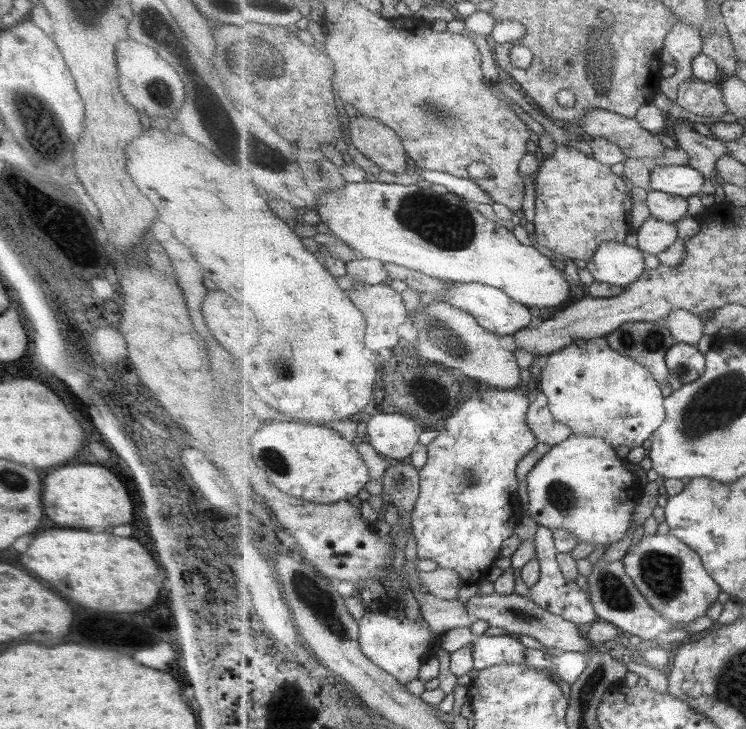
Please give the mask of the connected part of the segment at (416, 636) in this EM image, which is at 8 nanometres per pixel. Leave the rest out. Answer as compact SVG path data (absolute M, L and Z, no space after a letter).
M384 605L377 611L367 611L360 619L360 642L362 652L387 671L399 679L401 684L409 684L419 679L419 666L421 662L433 657L431 655L431 644L433 644L433 631L429 623L420 616L417 621L403 618L391 617L384 611Z

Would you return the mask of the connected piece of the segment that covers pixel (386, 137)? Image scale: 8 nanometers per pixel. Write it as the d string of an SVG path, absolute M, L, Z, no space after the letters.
M360 114L350 119L351 140L365 157L379 169L406 180L406 148L398 132L379 119Z

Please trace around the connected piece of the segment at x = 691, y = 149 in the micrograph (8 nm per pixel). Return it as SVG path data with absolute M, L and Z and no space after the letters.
M680 123L673 130L676 143L689 153L689 166L701 171L707 178L711 178L713 170L716 170L717 160L730 155L726 143L719 138L704 136L693 128Z

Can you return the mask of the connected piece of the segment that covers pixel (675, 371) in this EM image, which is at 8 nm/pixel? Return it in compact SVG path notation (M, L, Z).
M677 343L666 355L670 376L683 385L696 382L705 375L706 360L706 354L684 343Z

